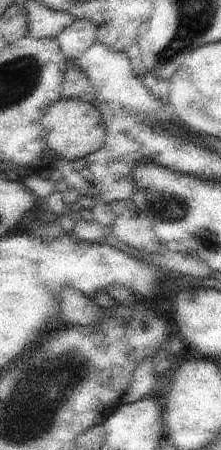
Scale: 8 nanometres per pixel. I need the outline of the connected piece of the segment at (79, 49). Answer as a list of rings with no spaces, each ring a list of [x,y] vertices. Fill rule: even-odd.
[[[76,19],[56,40],[65,59],[74,62],[96,42],[97,28],[88,19]]]

